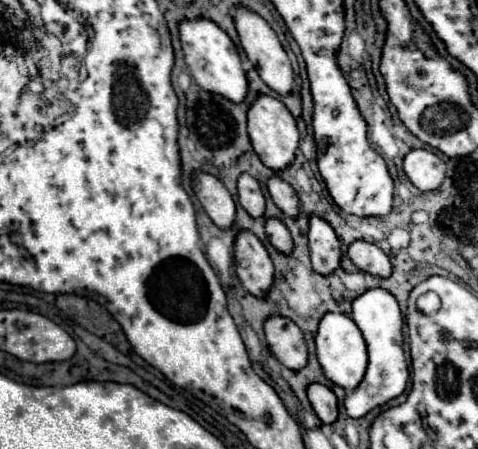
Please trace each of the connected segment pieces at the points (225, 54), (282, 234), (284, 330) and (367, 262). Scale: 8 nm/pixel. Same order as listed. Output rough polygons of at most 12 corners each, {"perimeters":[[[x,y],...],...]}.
{"perimeters":[[[209,19],[179,37],[197,85],[241,103],[247,77],[229,35]],[[269,219],[265,231],[277,251],[293,251],[291,233],[279,219]],[[287,317],[265,321],[271,353],[291,371],[307,363],[301,329]],[[355,241],[349,259],[365,273],[389,279],[393,265],[381,247]]]}

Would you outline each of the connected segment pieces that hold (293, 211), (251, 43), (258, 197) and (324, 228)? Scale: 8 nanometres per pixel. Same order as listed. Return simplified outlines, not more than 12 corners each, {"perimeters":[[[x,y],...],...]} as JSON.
{"perimeters":[[[271,177],[267,187],[287,217],[299,215],[299,197],[289,183]],[[237,7],[235,27],[249,61],[279,95],[293,69],[275,31]],[[251,175],[239,177],[239,203],[263,217],[265,197]],[[309,219],[313,269],[331,275],[341,265],[341,243],[327,221]]]}

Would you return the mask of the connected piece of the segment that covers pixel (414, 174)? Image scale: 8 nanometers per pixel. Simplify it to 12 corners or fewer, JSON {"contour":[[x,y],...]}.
{"contour":[[413,149],[403,169],[419,191],[435,191],[445,179],[443,159]]}

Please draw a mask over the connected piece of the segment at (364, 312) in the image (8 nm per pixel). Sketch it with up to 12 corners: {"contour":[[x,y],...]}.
{"contour":[[385,289],[353,301],[369,367],[345,395],[349,417],[399,397],[409,381],[403,317]]}

